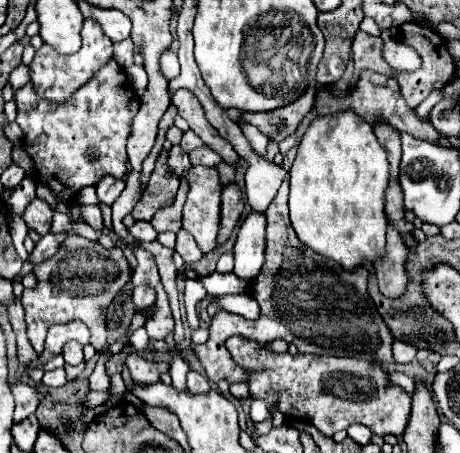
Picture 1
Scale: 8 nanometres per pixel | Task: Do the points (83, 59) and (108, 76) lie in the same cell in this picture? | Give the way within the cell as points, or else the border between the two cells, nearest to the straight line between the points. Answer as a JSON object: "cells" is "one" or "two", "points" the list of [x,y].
{"cells":"two","points":[[70,98],[70,96],[73,96],[78,91],[78,88],[82,87],[82,84],[93,78],[94,74],[112,59]]}

